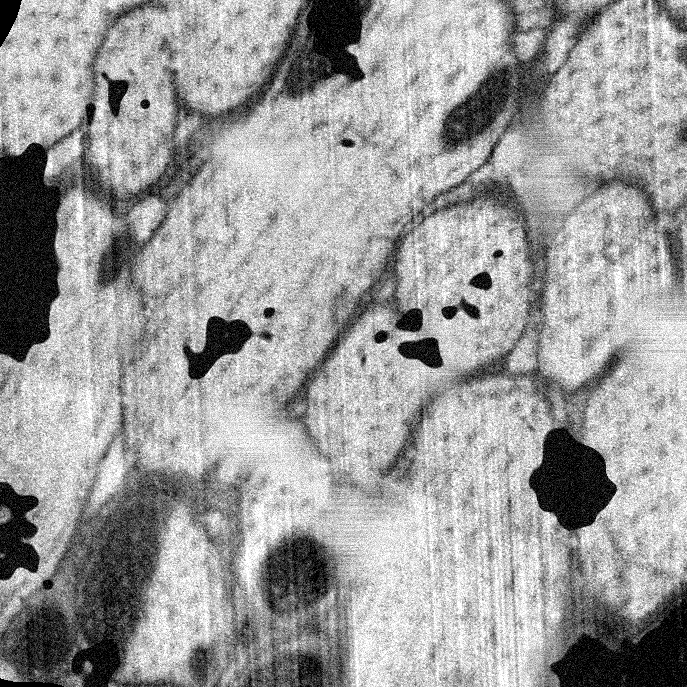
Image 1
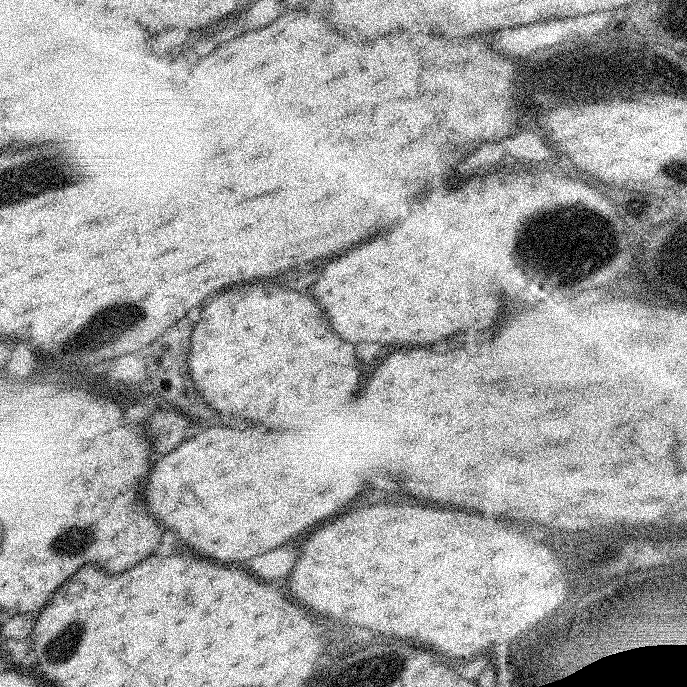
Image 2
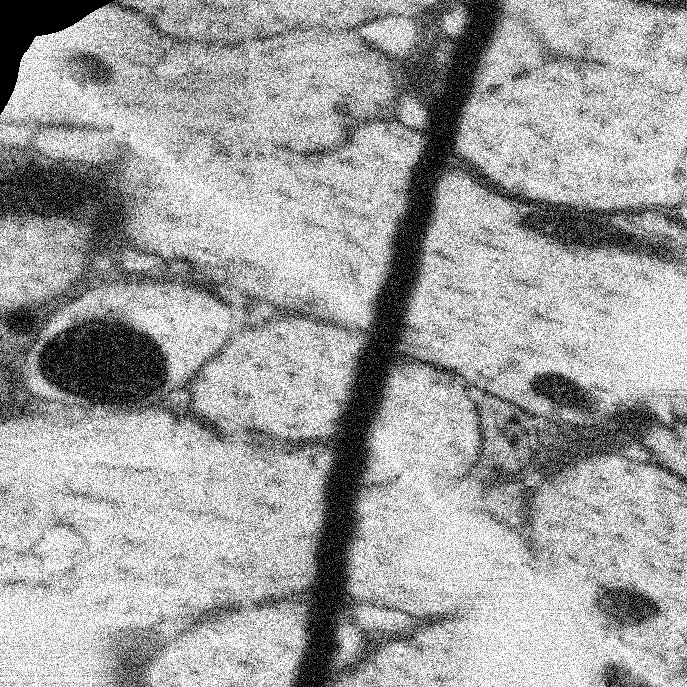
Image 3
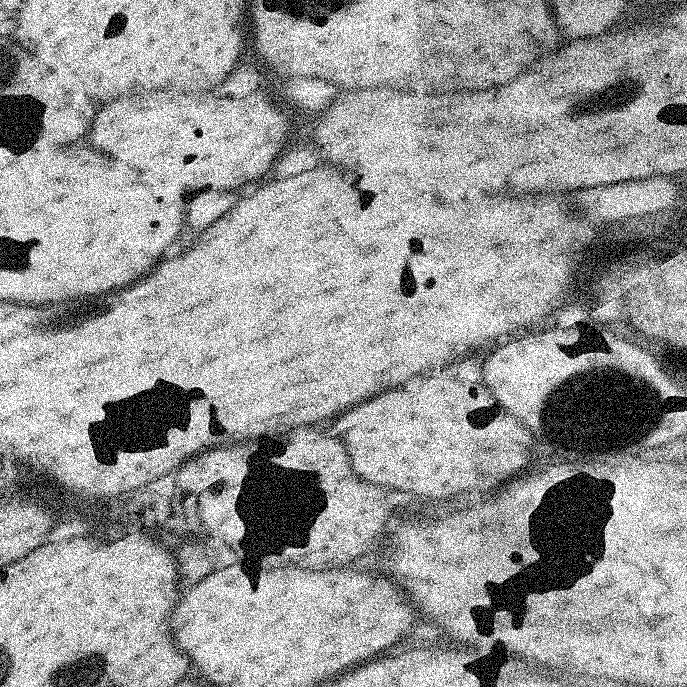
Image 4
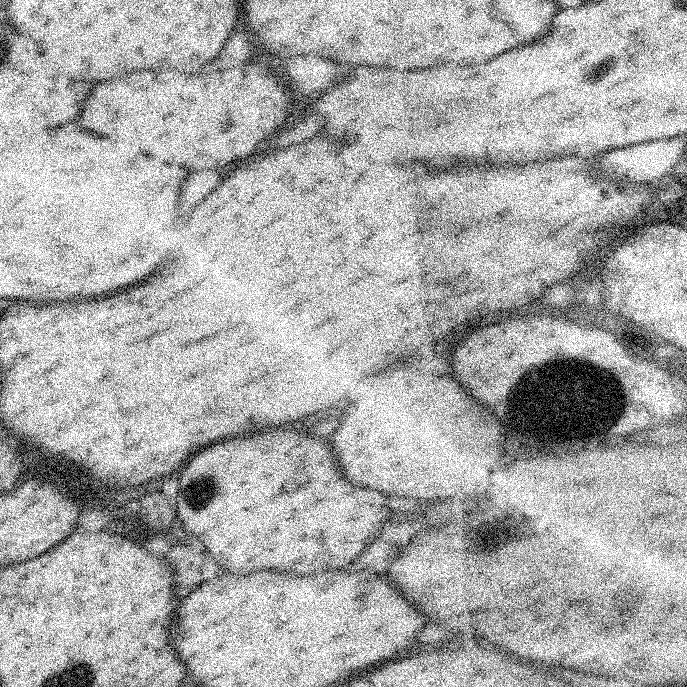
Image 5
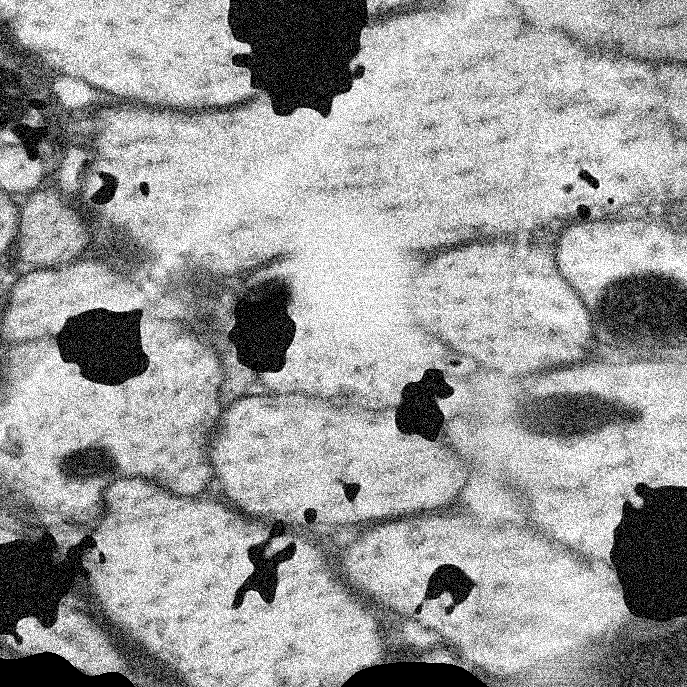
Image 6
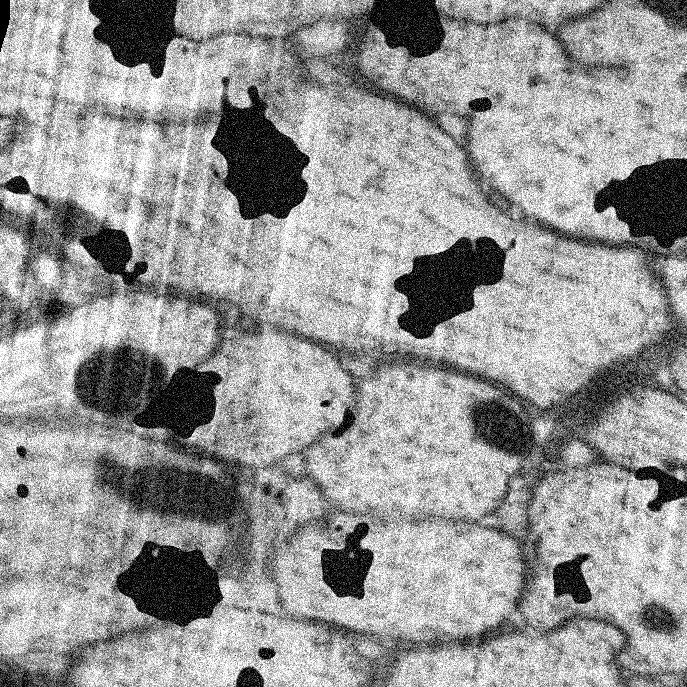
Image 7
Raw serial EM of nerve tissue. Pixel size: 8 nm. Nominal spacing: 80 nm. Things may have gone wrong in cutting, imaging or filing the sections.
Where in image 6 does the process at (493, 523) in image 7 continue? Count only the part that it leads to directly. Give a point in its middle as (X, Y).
(238, 371)

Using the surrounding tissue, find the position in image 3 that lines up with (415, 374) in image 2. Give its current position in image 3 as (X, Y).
(316, 469)

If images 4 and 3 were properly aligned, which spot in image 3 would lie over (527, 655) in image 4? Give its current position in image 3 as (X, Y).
(200, 603)

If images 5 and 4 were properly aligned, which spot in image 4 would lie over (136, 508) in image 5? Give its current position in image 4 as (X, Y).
(128, 511)

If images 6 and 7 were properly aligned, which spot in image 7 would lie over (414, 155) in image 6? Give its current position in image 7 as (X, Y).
(384, 265)

